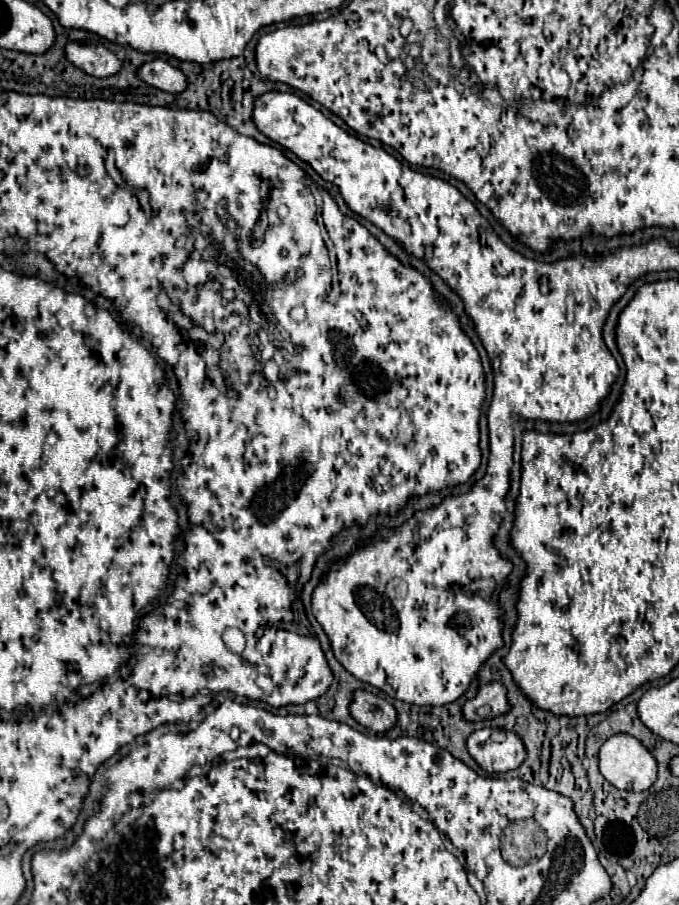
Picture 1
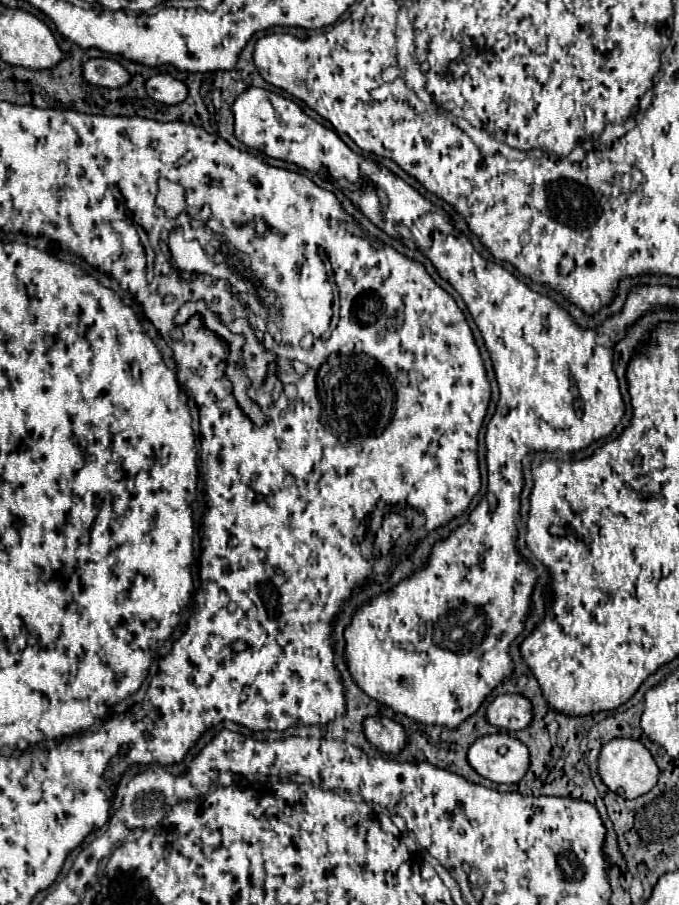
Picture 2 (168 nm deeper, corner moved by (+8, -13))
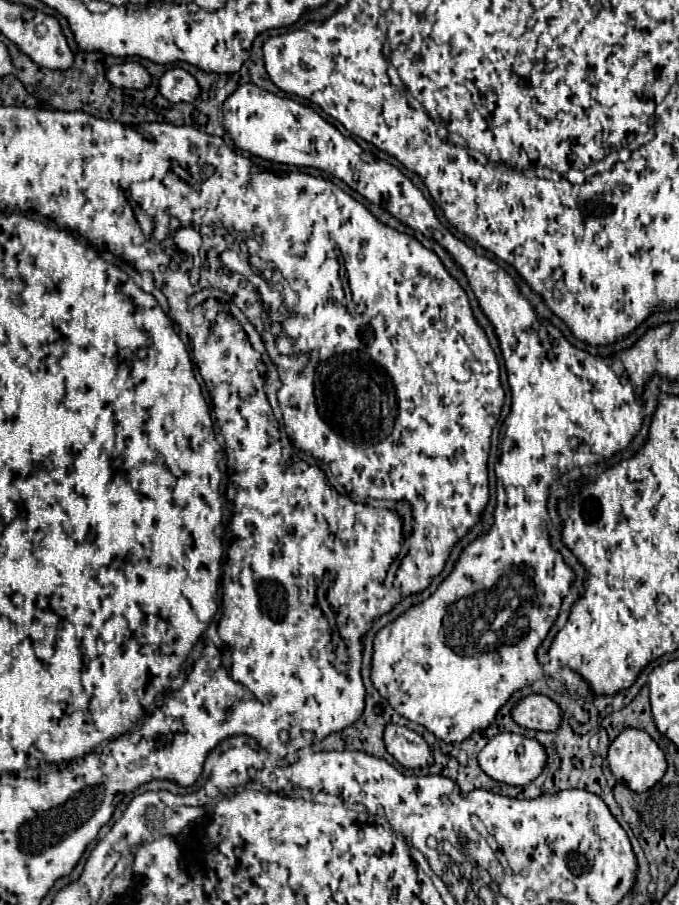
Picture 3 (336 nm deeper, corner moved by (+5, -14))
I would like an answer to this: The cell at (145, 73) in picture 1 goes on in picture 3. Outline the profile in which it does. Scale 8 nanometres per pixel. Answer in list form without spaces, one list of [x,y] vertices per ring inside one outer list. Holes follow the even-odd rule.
[[[172,68],[158,80],[160,94],[170,102],[194,102],[200,94],[198,82],[182,68]]]

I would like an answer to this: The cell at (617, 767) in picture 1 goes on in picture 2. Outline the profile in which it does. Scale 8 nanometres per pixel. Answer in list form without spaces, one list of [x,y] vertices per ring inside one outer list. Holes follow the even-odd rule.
[[[617,737],[617,739],[611,739],[609,743],[605,743],[599,753],[599,775],[613,793],[617,793],[625,799],[635,799],[655,787],[657,777],[659,777],[659,767],[655,763],[653,755],[649,753],[649,749],[645,749],[645,745],[641,741]]]

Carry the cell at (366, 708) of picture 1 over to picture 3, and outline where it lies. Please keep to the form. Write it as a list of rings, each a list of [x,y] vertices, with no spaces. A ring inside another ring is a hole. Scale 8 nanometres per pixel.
[[[386,724],[384,728],[386,750],[404,766],[404,768],[424,768],[432,764],[430,746],[414,730],[398,724]]]

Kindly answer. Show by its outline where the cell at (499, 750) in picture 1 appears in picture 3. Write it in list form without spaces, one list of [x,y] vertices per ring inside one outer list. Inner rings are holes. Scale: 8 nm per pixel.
[[[502,732],[502,734],[490,738],[488,744],[480,750],[478,764],[496,782],[504,782],[510,786],[524,786],[524,784],[530,784],[542,772],[542,768],[546,764],[546,750],[534,738]]]

